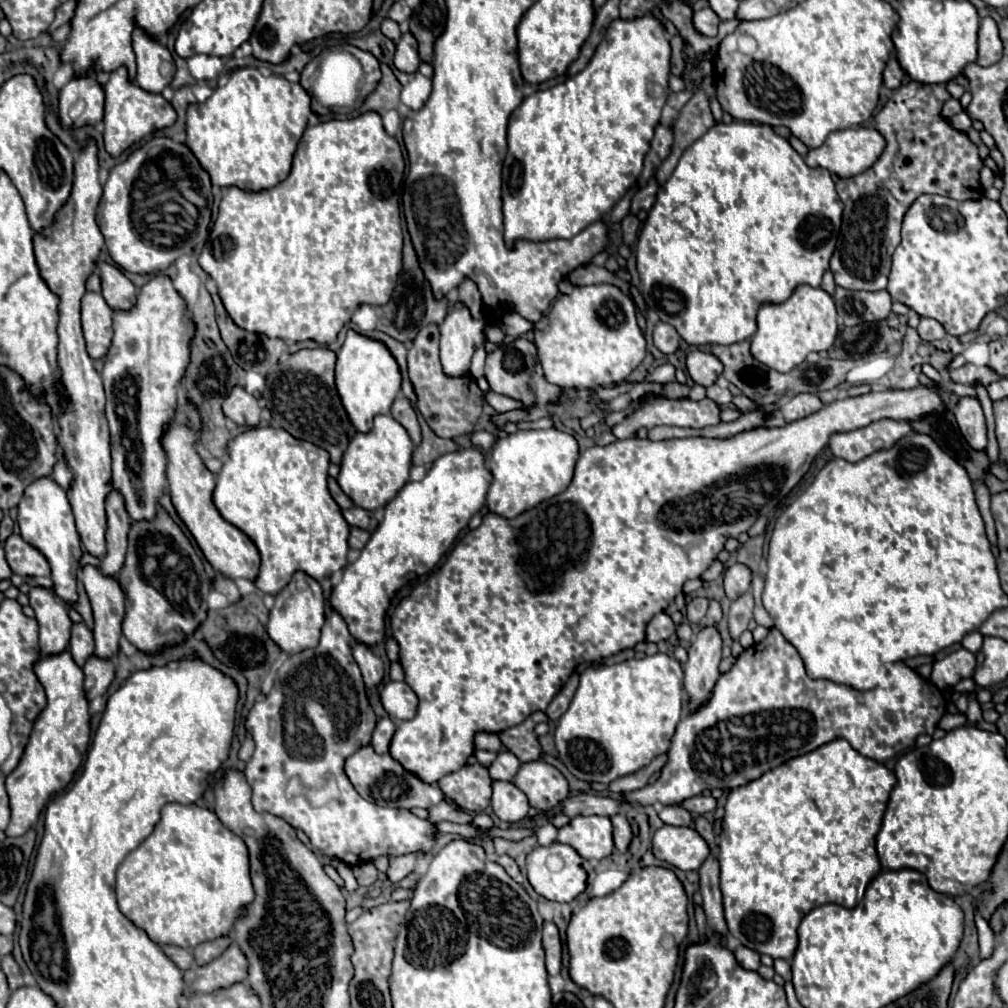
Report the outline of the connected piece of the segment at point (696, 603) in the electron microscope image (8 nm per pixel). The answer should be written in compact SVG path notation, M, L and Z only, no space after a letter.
M707 597L691 599L691 603L687 605L687 619L689 619L689 623L699 623L705 617L707 609L709 609L709 599Z

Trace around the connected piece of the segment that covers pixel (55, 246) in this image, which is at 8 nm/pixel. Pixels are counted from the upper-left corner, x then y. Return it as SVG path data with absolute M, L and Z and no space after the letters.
M91 143L85 147L75 163L75 183L67 205L57 213L57 221L51 229L33 237L35 257L41 269L41 277L53 293L59 295L59 367L61 379L69 395L69 405L59 413L59 445L63 447L65 459L75 473L75 485L67 491L73 507L75 523L81 535L81 543L87 553L103 557L107 553L107 493L111 493L111 453L109 453L109 427L105 419L105 397L103 381L93 367L86 349L81 329L81 299L85 295L87 277L95 271L99 253L105 245L103 235L95 223L95 213L103 189L99 185L97 147Z

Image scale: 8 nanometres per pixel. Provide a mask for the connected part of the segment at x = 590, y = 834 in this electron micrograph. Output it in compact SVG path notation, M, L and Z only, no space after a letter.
M599 815L573 817L559 829L557 841L571 845L583 859L605 859L615 847L613 823L609 817Z

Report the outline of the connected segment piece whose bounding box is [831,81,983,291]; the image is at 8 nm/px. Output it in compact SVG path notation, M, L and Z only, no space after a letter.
M911 81L909 85L895 89L887 105L875 115L875 129L887 141L883 155L877 159L877 163L871 169L855 177L837 181L835 185L837 195L841 197L845 207L843 207L841 233L837 239L835 253L831 257L831 273L839 287L859 289L859 291L881 291L887 287L887 277L891 271L891 257L901 241L899 231L903 225L903 217L919 195L935 193L935 195L945 195L957 201L977 199L983 195L983 189L979 185L979 169L983 163L979 159L977 147L969 141L965 133L955 131L939 115L941 105L947 99L949 99L949 93L945 91L945 85L919 85Z

